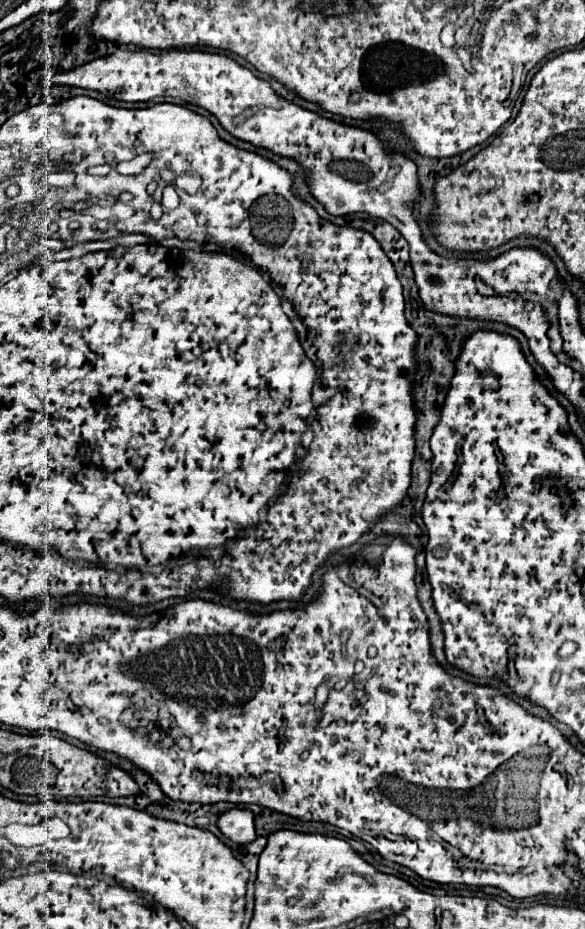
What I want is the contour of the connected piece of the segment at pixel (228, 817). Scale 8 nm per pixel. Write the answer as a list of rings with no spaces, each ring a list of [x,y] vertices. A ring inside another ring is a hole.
[[[228,809],[218,817],[218,829],[224,837],[228,837],[232,843],[246,845],[256,839],[254,831],[254,815],[248,809]]]

